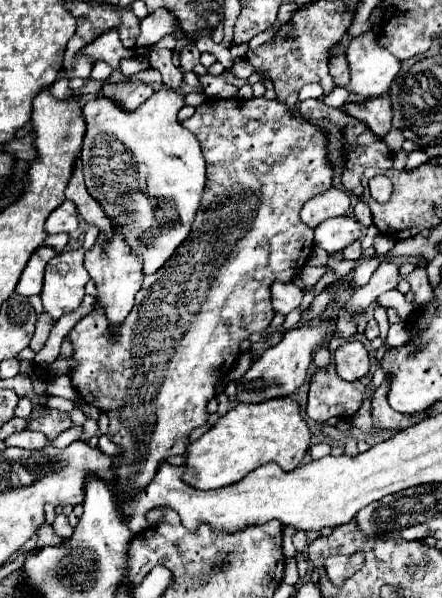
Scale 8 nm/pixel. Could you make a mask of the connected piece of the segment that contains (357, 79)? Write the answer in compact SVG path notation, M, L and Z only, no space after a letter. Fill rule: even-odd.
M373 29L351 39L351 43L347 47L347 63L349 63L349 69L351 69L351 83L349 83L351 91L331 91L323 99L325 105L329 105L329 107L341 107L347 101L349 93L359 93L367 99L387 93L389 87L391 87L391 81L395 79L395 75L399 73L399 67L401 67L401 61L395 59L385 47L379 45L377 33Z

